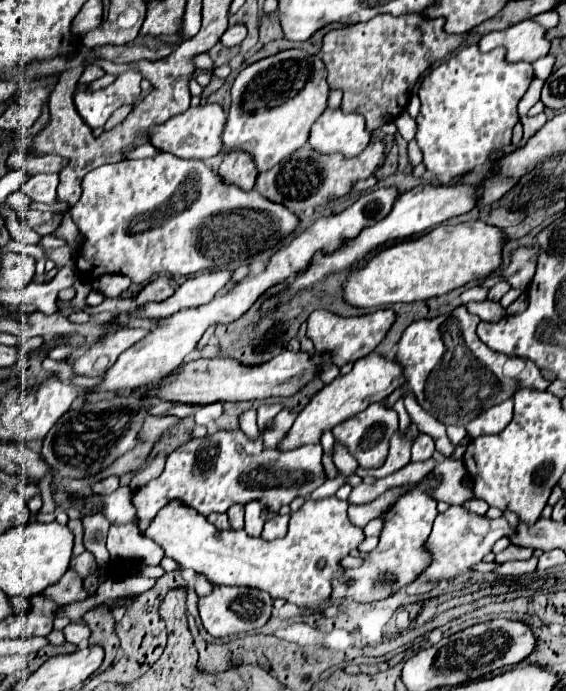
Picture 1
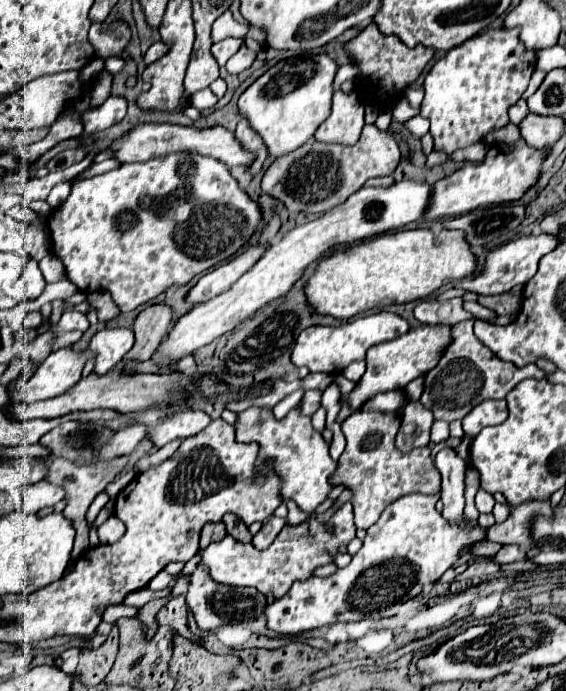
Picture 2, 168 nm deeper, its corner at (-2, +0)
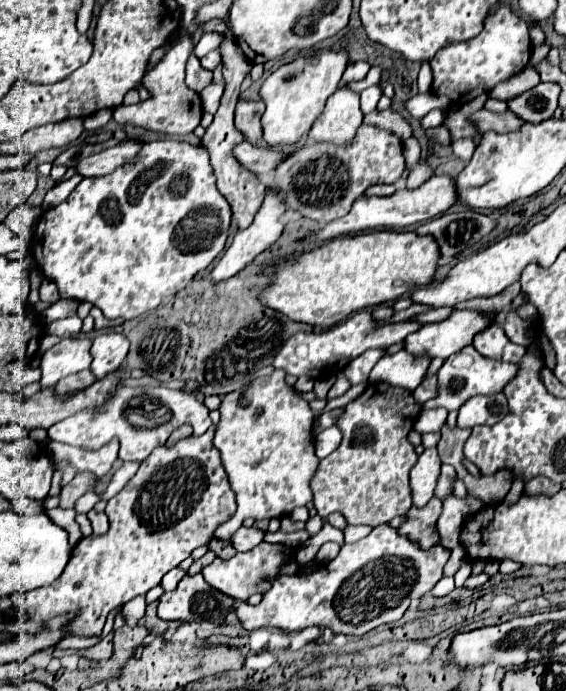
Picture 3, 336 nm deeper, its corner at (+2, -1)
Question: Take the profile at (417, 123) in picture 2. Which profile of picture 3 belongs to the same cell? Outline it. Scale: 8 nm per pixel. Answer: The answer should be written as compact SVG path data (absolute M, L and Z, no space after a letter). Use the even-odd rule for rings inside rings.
M430 111L420 123L422 123L422 129L430 129L430 127L436 127L436 125L442 125L444 121L444 111Z

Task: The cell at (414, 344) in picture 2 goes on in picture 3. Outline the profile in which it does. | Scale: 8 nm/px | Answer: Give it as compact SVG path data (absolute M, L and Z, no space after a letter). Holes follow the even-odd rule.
M454 311L446 321L440 323L426 323L422 325L418 331L410 333L404 339L404 351L414 353L414 357L430 357L430 359L448 359L450 355L458 353L462 347L470 345L474 339L474 333L482 331L484 327L488 327L492 323L494 315L482 315L476 311Z

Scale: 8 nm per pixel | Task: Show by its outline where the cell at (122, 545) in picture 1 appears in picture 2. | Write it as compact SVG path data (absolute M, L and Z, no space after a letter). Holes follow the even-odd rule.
M110 516L100 528L98 528L98 538L102 544L112 544L114 540L122 538L122 532L124 532L124 524L116 518L116 516Z

